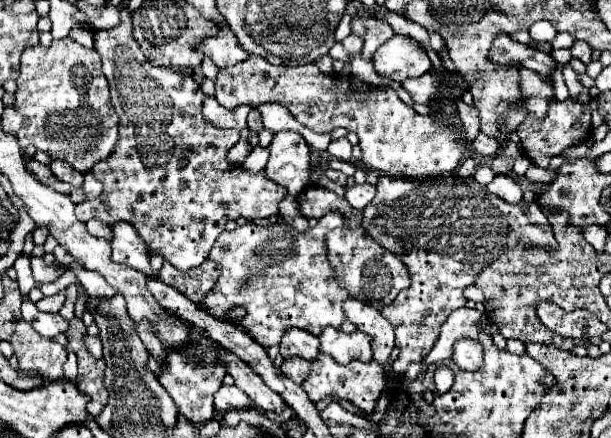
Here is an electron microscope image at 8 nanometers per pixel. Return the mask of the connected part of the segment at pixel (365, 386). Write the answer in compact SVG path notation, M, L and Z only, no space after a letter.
M323 353L315 361L305 361L305 359L299 359L299 357L285 359L285 363L281 365L281 371L291 381L299 383L299 387L303 387L303 391L307 391L307 395L313 403L317 403L325 397L333 397L333 399L339 399L339 401L349 399L355 407L359 407L365 413L373 411L375 399L379 398L386 384L386 376L382 367L375 360L371 363L353 360L349 365L340 365L335 363L329 355L323 355Z

